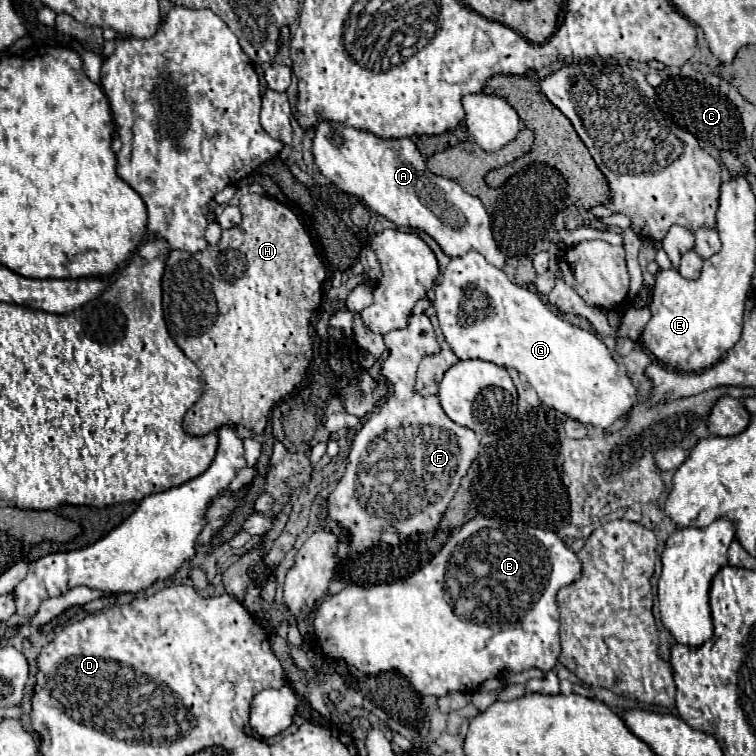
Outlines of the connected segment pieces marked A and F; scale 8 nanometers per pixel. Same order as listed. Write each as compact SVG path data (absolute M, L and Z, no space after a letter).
M320 120L314 128L312 154L320 172L340 190L362 198L372 212L392 220L396 226L408 224L424 230L450 258L478 250L490 264L498 268L506 264L504 254L496 248L490 216L482 202L464 192L458 182L432 174L412 138L382 140L372 132Z
M414 314L410 318L410 326L404 330L392 330L384 336L384 344L390 350L390 356L382 362L382 378L390 384L390 396L380 404L380 410L372 414L358 434L354 436L352 450L348 456L348 466L332 494L328 496L328 518L338 522L342 528L350 532L350 550L364 552L380 542L380 534L384 530L398 532L434 532L444 510L448 508L454 492L460 486L460 480L468 472L470 464L478 456L480 438L464 426L454 424L442 410L438 396L424 398L414 392L414 380L418 364L424 356L438 354L440 344L432 322L426 314Z

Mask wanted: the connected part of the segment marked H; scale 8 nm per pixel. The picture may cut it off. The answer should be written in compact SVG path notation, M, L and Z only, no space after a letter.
M244 194L240 212L242 224L224 230L218 244L196 254L172 250L166 262L162 290L168 332L202 370L206 382L204 394L184 416L184 430L190 436L210 434L228 422L244 424L262 434L272 406L296 390L312 360L310 318L322 301L324 263L300 218L288 206L268 196Z

